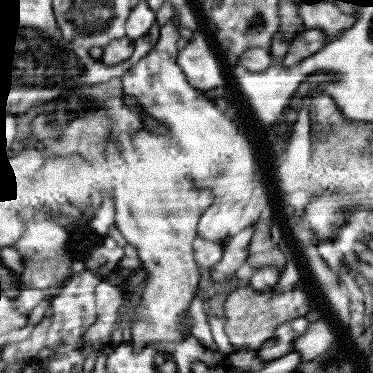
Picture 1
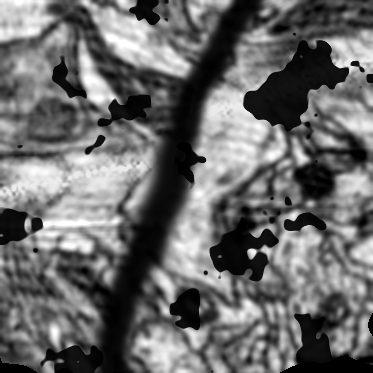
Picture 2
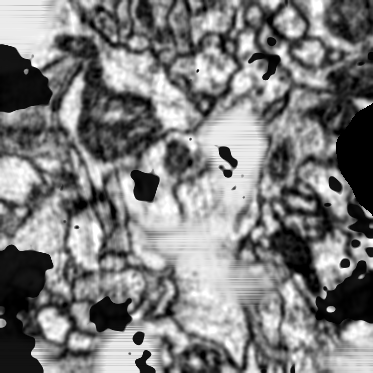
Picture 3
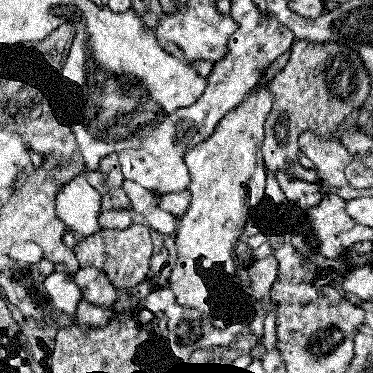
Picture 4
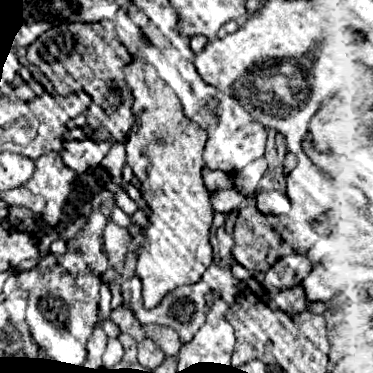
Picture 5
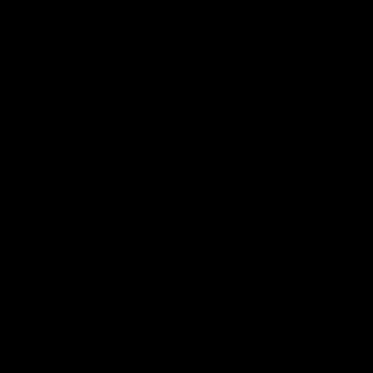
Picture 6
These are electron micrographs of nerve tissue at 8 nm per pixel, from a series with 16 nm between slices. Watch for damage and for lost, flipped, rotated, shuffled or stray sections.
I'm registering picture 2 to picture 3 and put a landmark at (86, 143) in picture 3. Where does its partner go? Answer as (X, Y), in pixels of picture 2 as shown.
(150, 125)

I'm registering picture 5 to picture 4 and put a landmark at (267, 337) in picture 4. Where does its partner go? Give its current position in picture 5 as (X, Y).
(105, 312)

